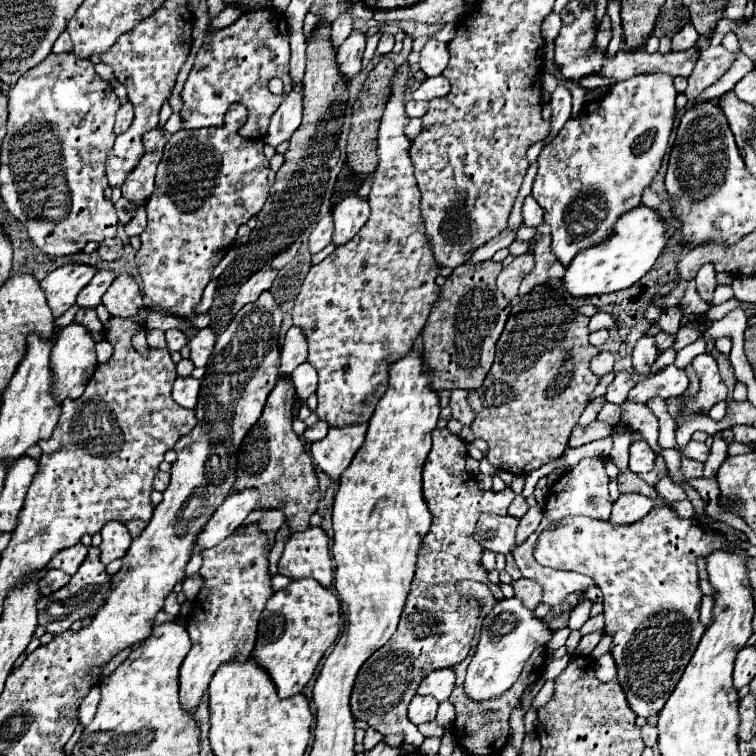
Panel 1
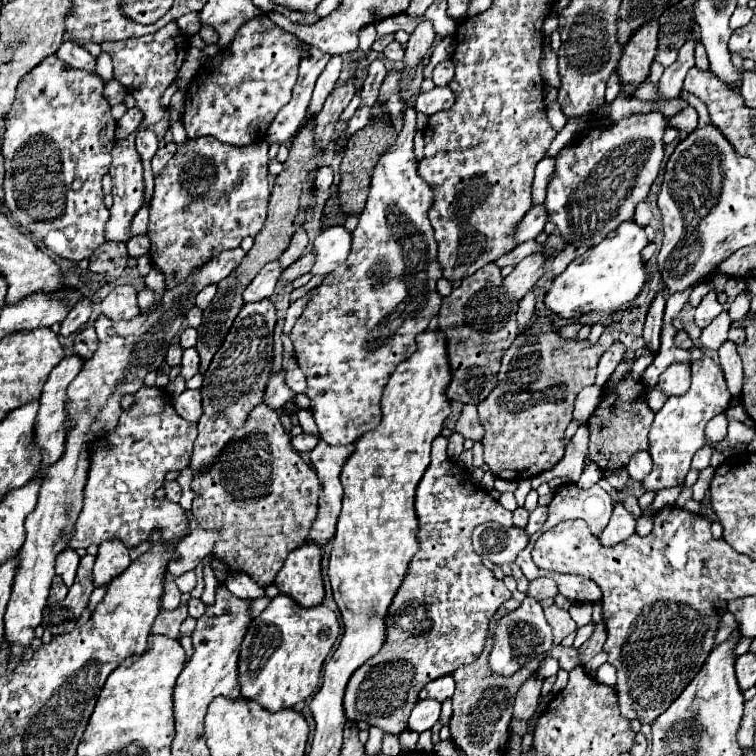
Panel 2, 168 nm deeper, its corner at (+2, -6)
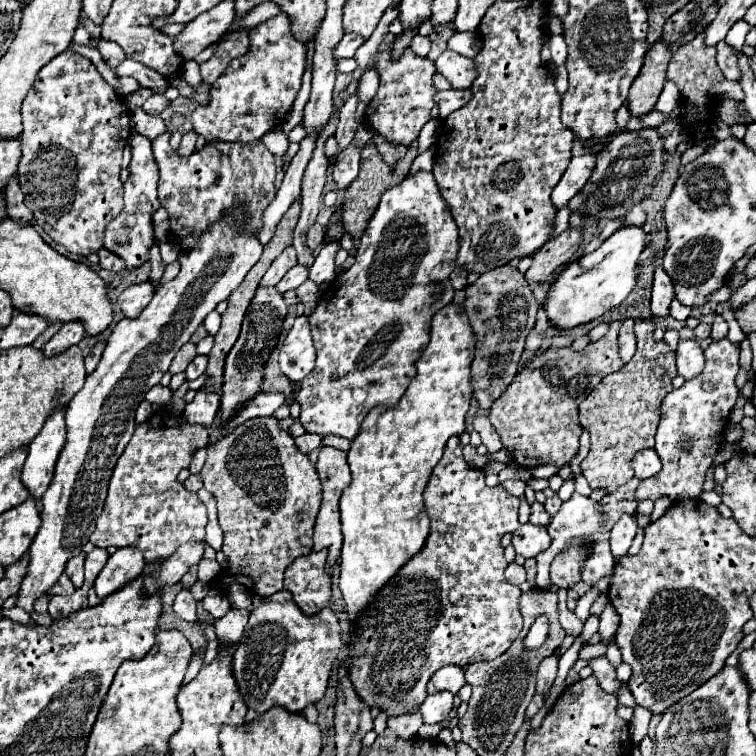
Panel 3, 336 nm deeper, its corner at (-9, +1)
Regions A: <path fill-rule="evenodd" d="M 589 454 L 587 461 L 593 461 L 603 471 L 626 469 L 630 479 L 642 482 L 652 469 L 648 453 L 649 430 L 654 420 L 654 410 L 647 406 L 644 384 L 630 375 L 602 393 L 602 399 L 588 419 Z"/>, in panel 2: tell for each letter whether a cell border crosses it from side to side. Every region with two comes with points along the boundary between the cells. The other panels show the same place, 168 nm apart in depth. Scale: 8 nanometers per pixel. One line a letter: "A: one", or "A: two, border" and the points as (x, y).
A: two, border (647, 450), (638, 451), (623, 467)

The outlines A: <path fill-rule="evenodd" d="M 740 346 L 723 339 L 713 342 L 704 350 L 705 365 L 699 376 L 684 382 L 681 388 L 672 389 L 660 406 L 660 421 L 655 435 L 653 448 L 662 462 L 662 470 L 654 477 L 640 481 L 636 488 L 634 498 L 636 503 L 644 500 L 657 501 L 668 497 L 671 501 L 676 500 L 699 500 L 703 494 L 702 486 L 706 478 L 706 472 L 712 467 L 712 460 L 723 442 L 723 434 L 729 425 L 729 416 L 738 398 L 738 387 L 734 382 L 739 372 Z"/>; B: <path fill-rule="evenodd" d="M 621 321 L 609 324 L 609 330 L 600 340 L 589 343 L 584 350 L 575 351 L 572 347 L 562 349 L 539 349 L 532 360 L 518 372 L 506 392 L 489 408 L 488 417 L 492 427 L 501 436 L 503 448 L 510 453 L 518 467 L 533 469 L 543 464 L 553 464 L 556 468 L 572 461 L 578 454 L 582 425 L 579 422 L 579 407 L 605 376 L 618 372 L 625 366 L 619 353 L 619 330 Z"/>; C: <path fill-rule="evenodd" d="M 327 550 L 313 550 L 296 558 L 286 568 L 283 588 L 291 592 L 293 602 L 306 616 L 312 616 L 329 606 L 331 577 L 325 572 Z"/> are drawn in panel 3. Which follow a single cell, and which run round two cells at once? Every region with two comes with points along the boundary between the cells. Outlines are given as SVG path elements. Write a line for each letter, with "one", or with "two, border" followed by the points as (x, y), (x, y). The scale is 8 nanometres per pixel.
A: one
B: one
C: one

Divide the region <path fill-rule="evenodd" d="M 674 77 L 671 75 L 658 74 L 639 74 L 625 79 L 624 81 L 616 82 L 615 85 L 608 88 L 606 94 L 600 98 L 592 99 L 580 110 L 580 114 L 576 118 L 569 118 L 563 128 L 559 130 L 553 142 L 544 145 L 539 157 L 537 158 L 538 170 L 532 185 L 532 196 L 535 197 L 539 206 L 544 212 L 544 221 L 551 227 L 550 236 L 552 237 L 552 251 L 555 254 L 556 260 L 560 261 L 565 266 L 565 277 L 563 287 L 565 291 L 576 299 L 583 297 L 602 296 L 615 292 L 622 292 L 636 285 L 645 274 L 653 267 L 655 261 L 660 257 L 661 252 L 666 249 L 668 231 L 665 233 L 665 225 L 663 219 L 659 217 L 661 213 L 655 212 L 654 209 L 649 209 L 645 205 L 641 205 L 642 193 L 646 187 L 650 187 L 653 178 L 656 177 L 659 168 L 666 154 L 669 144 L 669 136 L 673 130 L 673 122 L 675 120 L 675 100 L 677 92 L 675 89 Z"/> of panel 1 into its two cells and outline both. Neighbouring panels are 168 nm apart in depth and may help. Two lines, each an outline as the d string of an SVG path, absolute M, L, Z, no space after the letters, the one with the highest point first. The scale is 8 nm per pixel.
M658 73L658 74L639 74L625 79L624 81L616 82L615 85L608 88L606 94L600 98L592 99L580 110L580 114L576 118L569 118L563 128L559 130L558 135L555 136L553 142L544 145L539 157L537 158L538 170L532 185L532 196L535 197L539 206L542 207L544 212L544 221L551 227L550 236L552 237L552 251L555 254L556 260L560 261L564 266L569 265L573 257L579 251L588 248L591 245L596 245L605 241L612 232L612 225L619 217L631 209L641 205L642 193L646 187L650 187L653 178L656 177L659 168L666 154L669 144L669 136L673 130L673 122L675 120L675 100L677 92L675 89L674 77L671 75Z
M645 205L623 213L612 225L611 235L605 241L579 251L565 266L565 277L562 278L565 291L571 297L582 299L622 292L636 285L666 249L668 231L665 233L660 215Z

